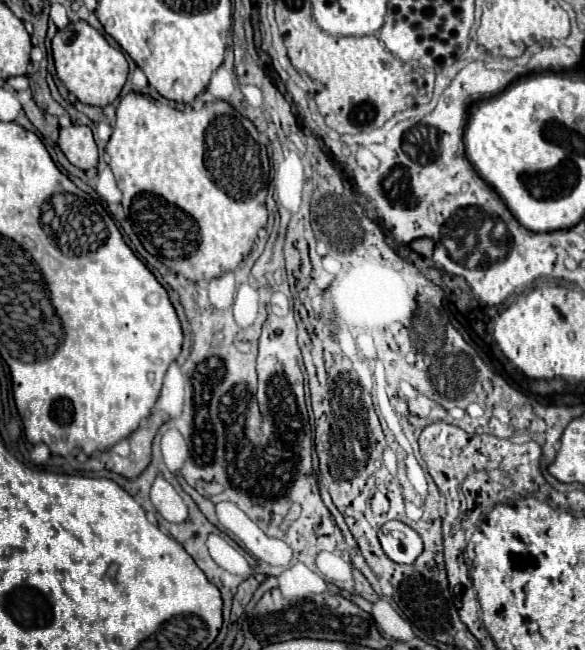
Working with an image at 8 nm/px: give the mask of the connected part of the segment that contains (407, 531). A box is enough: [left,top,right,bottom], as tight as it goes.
[378,521,424,563]

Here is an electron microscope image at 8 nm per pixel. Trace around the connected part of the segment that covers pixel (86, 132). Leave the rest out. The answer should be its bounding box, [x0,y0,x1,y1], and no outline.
[58,125,98,171]

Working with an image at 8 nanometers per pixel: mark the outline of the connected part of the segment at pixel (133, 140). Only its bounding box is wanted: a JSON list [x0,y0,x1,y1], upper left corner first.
[106,93,270,281]

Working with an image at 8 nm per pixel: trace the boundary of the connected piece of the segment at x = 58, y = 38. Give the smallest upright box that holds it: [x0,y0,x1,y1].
[52,21,128,107]

